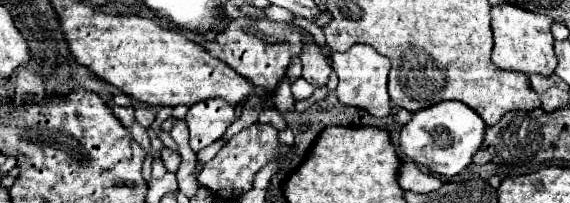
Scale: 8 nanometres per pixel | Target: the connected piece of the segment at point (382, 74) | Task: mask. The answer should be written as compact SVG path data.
M354 45L344 53L330 51L330 61L332 69L336 71L340 83L336 87L338 99L344 105L354 105L360 107L374 117L384 117L390 111L390 95L388 95L388 73L390 73L390 59L380 55L376 49L370 45Z

